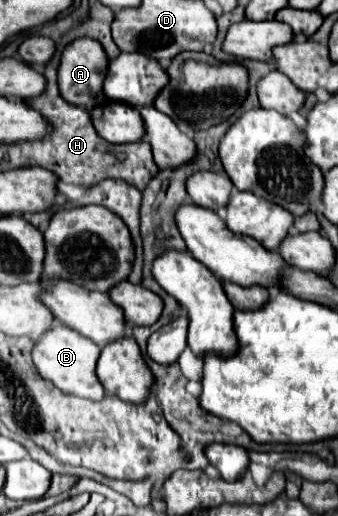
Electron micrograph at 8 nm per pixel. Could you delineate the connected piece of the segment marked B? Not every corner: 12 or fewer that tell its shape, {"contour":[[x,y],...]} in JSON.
{"contour":[[62,323],[34,341],[32,361],[64,393],[94,401],[100,347]]}

